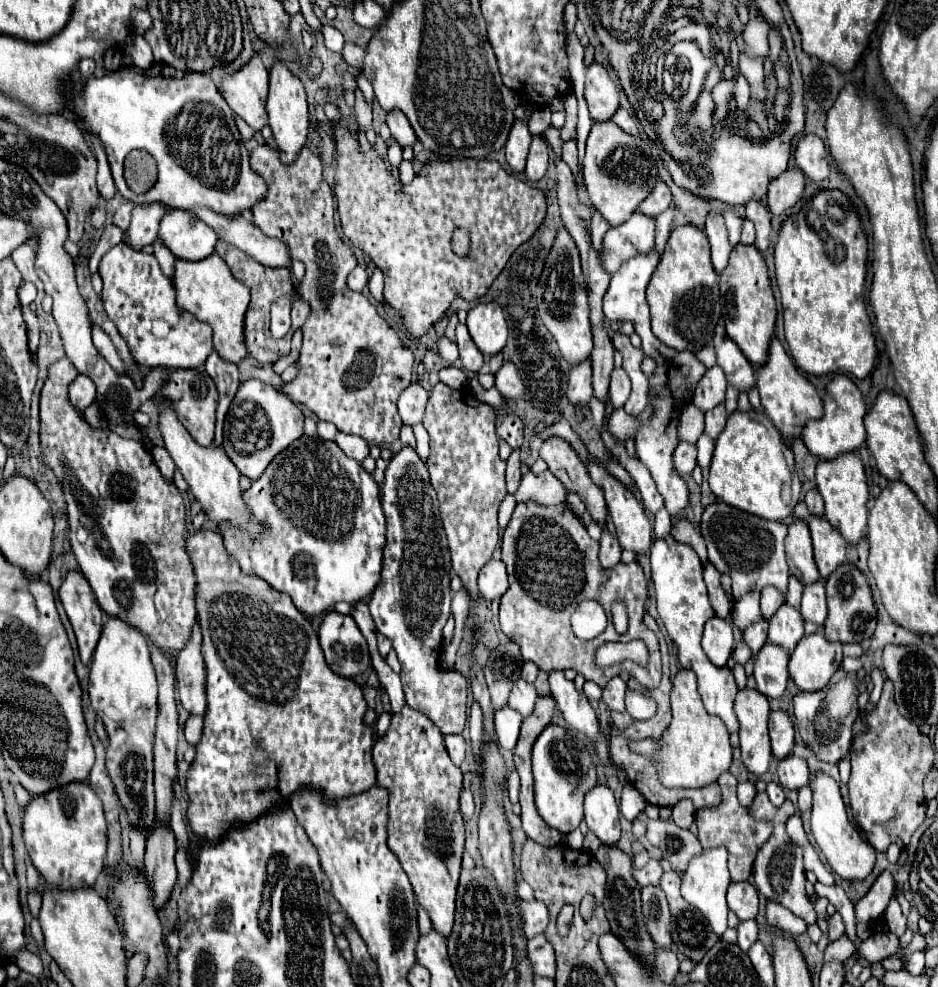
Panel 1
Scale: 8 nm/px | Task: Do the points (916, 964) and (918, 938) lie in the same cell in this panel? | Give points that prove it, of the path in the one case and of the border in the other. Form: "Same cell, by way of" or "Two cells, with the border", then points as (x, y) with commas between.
Two cells, with the border (905, 969), (907, 966), (907, 962), (910, 958), (910, 955), (912, 955), (912, 953), (916, 952), (917, 950), (925, 950)

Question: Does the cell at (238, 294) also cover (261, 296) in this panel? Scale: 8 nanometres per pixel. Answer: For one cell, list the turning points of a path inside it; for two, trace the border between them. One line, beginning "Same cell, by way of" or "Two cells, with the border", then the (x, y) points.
Two cells, with the border (215, 252), (226, 261), (226, 265), (232, 271), (232, 275), (240, 283), (247, 284), (247, 288), (251, 293), (243, 324), (243, 338), (247, 350)

